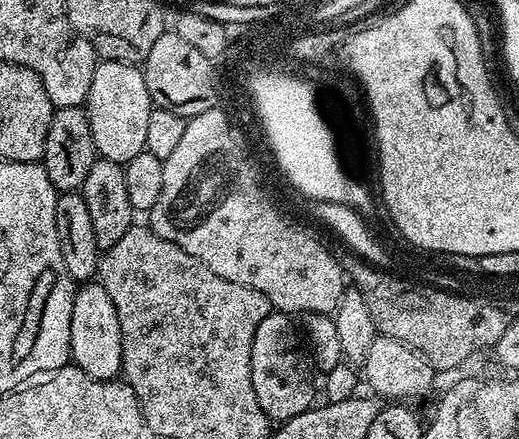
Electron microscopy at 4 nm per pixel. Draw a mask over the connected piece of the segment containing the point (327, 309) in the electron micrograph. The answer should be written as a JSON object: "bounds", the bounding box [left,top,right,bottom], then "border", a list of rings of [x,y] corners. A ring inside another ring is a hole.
{"bounds":[147,108,346,315],"border":[[[223,108],[207,109],[187,118],[186,132],[174,146],[170,159],[163,161],[162,191],[158,203],[148,210],[147,224],[162,239],[178,243],[186,255],[194,255],[198,263],[210,267],[214,275],[230,279],[230,283],[242,283],[242,287],[254,287],[262,291],[273,310],[289,315],[311,313],[335,314],[346,288],[346,274],[341,262],[319,241],[304,229],[291,225],[270,202],[264,198],[256,173],[244,154],[244,145],[236,138]]]}

